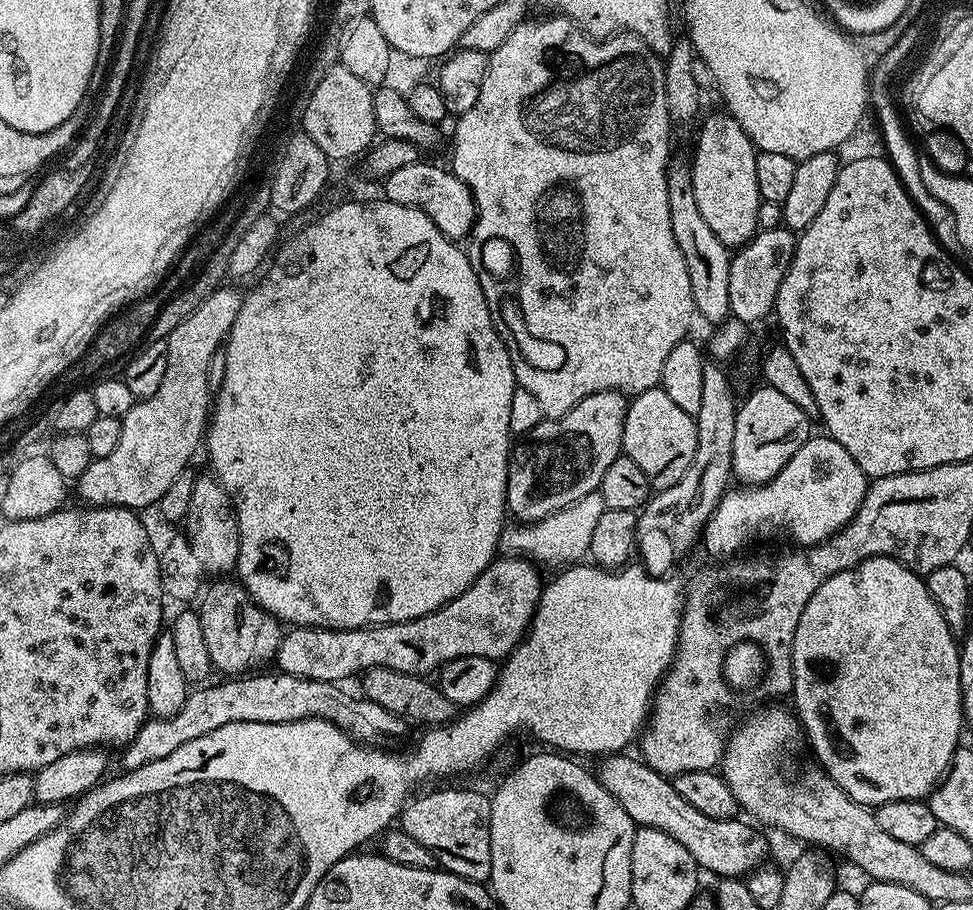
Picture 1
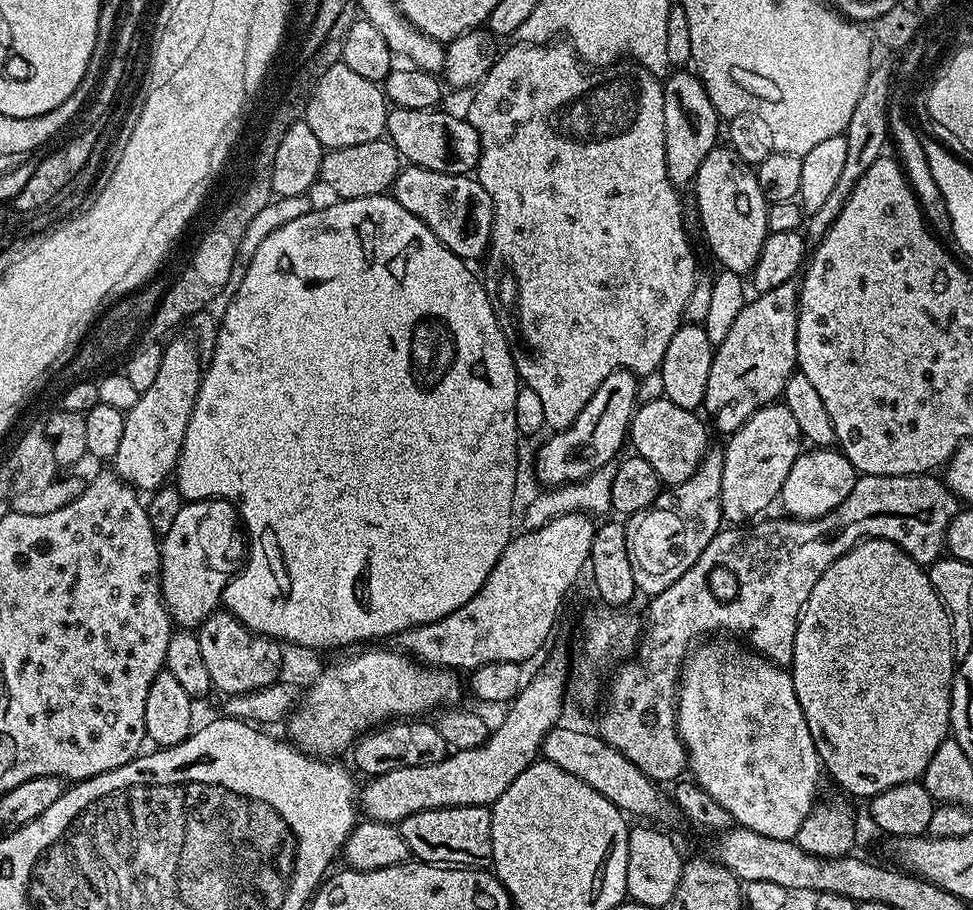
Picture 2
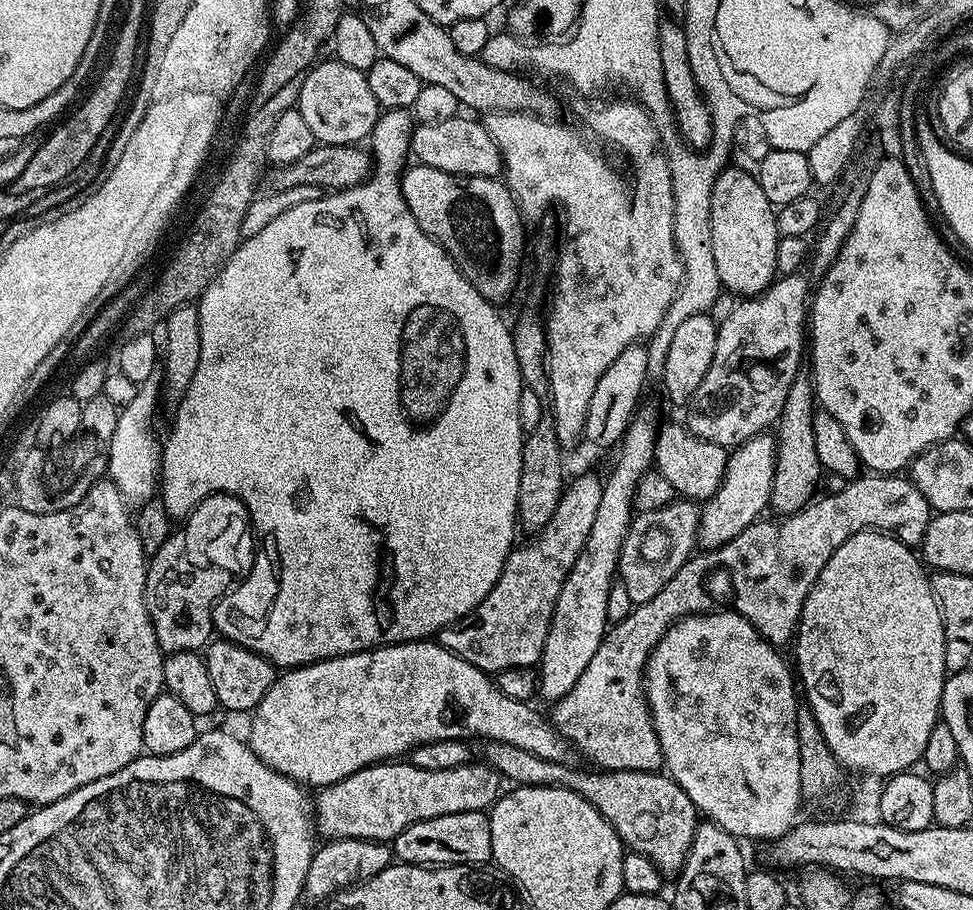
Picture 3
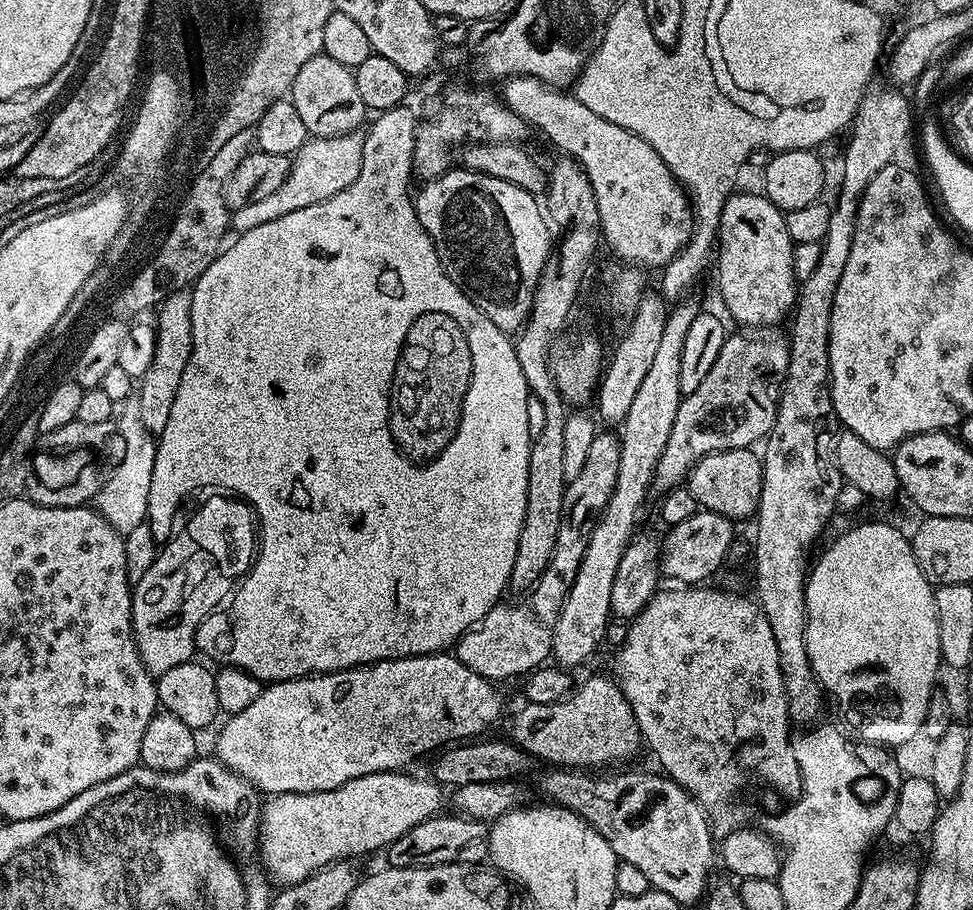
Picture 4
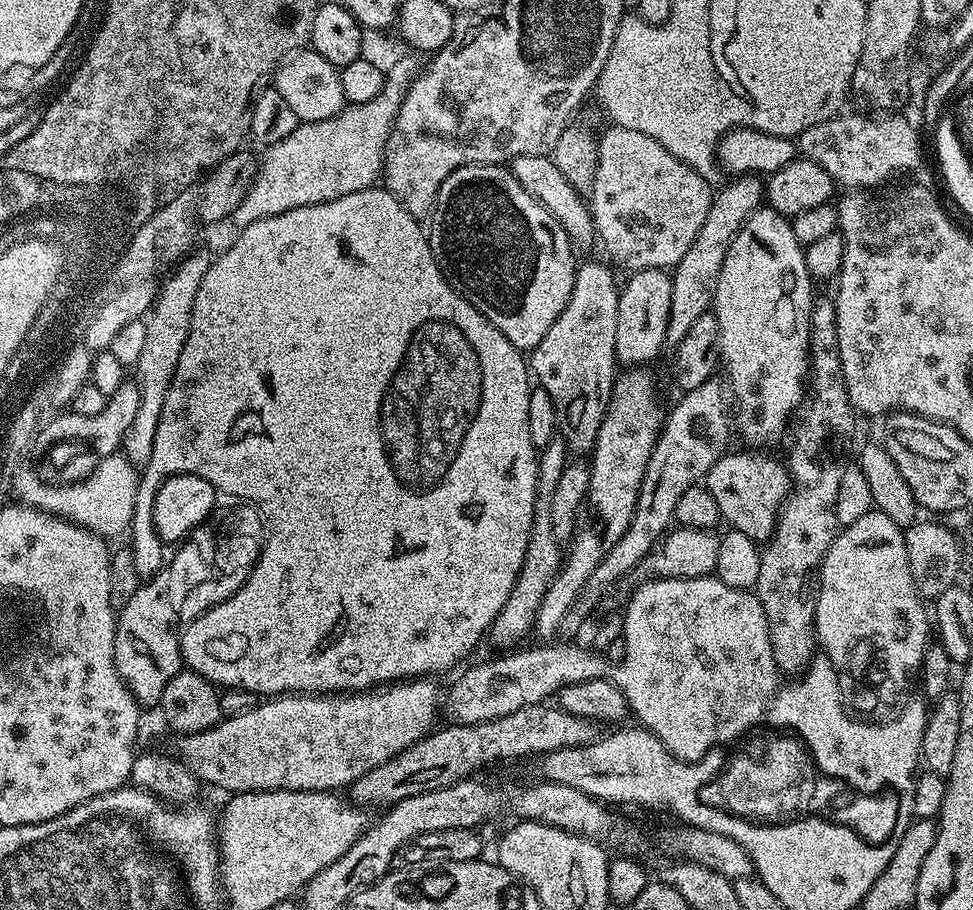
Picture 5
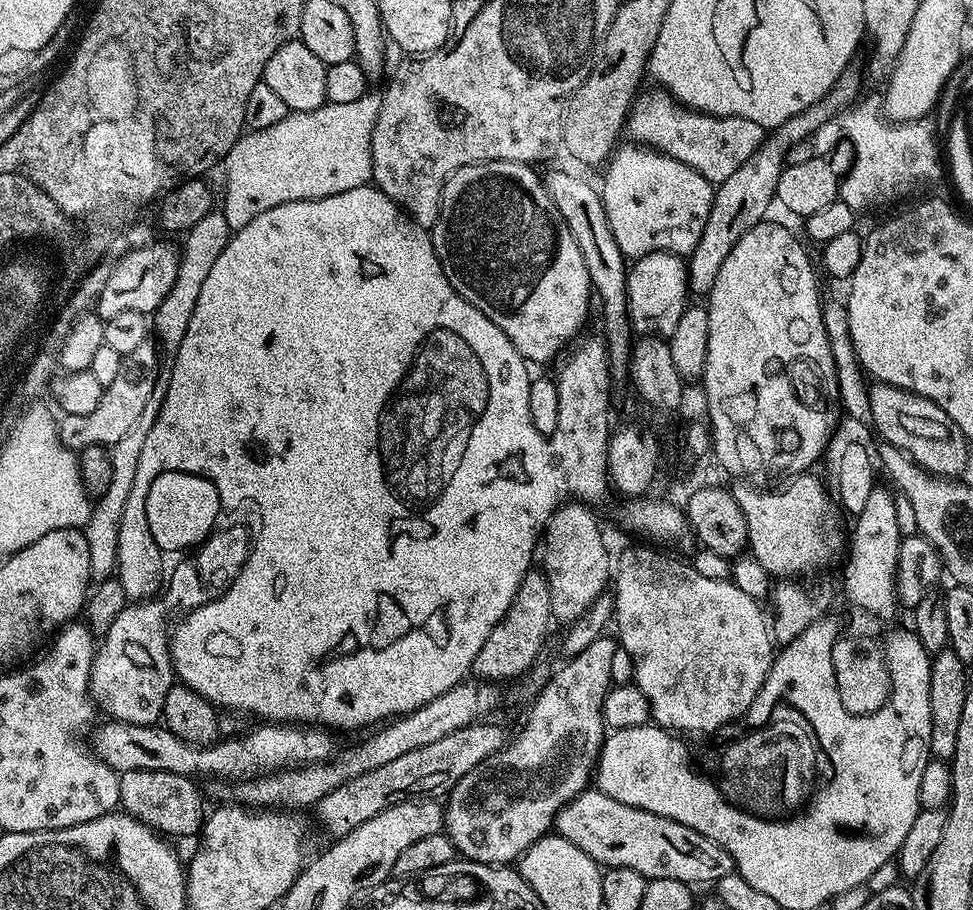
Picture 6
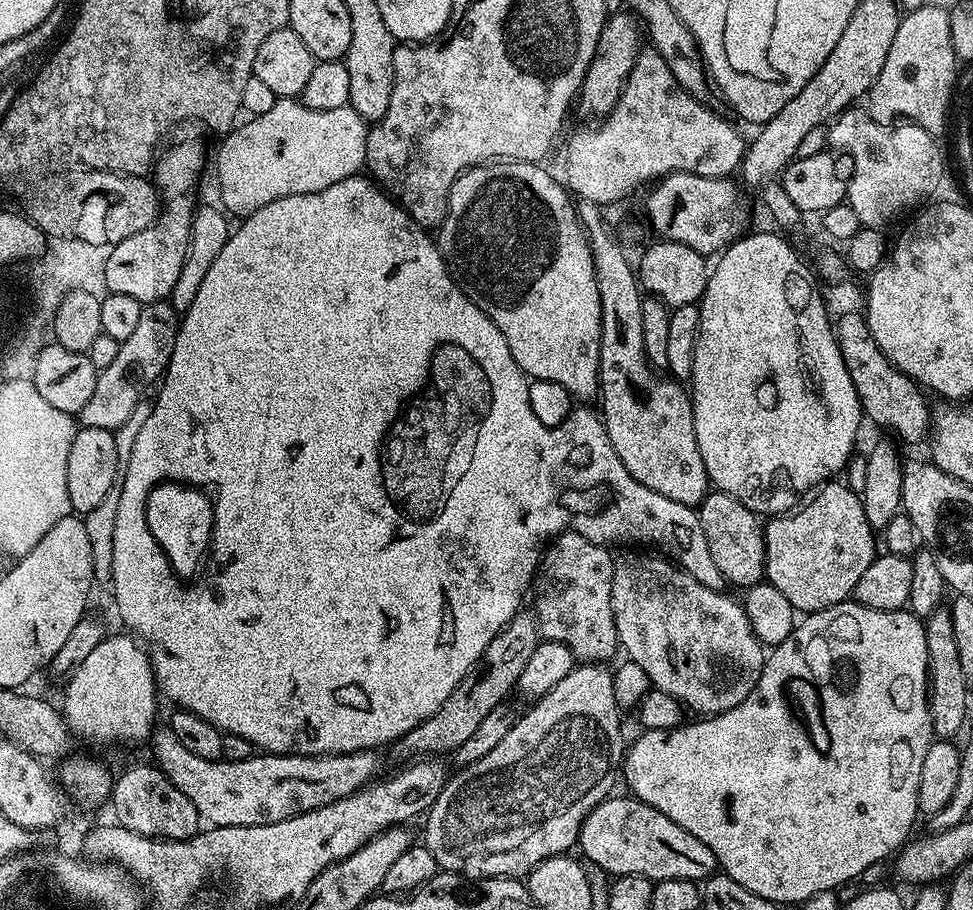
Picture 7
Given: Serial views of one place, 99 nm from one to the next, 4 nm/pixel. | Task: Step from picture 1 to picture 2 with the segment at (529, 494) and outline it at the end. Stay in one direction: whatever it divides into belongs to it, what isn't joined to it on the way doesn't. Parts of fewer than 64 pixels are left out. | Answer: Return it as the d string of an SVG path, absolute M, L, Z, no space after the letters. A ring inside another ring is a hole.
M612 372L598 390L590 398L586 406L582 406L582 414L574 418L572 425L565 432L552 432L549 440L540 448L540 453L536 456L536 476L549 489L555 489L562 484L578 483L584 480L592 472L602 467L604 463L615 461L621 455L620 447L626 444L626 437L630 432L632 414L638 407L636 399L637 377L631 372Z

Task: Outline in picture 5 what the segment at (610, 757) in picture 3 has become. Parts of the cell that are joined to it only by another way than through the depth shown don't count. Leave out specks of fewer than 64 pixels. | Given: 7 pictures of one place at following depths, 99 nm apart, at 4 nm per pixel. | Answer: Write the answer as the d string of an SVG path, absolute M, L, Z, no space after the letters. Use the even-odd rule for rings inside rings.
M547 703L526 706L506 714L506 718L494 718L477 724L449 723L449 728L437 727L414 746L402 750L382 766L362 774L350 786L351 803L357 806L384 804L391 806L414 794L445 788L459 780L475 777L479 768L494 764L498 760L520 760L523 756L539 758L546 752L559 748L578 748L581 744L591 744L594 739L593 721L580 716L571 716L560 707L548 708Z

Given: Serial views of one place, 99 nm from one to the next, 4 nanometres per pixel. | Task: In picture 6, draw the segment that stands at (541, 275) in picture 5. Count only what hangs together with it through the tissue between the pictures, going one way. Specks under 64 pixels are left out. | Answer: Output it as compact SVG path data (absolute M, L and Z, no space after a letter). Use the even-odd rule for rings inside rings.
M484 160L480 164L462 166L446 182L444 193L440 199L440 218L430 232L432 244L436 247L440 265L450 286L454 286L456 293L462 298L466 298L466 302L470 302L478 310L482 310L482 314L486 314L486 318L490 318L490 322L494 322L494 326L498 326L502 330L502 334L506 334L506 338L510 338L510 342L518 350L518 354L533 365L535 365L534 363L544 364L547 360L552 359L555 361L581 335L580 327L588 320L588 299L593 299L594 296L590 274L586 270L586 262L582 258L582 250L578 250L578 242L574 242L574 234L570 234L558 206L554 206L541 173L536 172L539 171L535 167L519 164L513 160Z

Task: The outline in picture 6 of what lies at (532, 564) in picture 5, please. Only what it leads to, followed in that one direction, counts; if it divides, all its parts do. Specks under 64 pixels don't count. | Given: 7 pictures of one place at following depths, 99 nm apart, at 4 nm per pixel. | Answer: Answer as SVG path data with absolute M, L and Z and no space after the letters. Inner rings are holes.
M530 570L518 586L518 594L514 594L510 610L506 610L502 622L490 630L490 638L486 638L482 650L478 650L478 658L474 658L472 663L471 675L481 682L515 681L541 659L540 651L548 640L548 627L553 627L553 624L550 586L543 571Z

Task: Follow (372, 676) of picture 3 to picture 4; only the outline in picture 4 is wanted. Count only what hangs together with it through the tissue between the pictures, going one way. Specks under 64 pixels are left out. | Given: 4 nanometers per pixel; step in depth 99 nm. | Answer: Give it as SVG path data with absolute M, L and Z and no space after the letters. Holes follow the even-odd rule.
M447 651L431 652L425 656L407 656L397 660L379 660L373 664L361 664L359 668L347 668L341 672L317 672L310 676L299 676L293 680L277 680L261 687L258 698L254 698L253 704L246 706L246 710L229 716L223 721L224 729L216 736L214 756L230 771L237 772L239 776L248 781L253 789L260 791L261 788L262 791L268 792L267 794L334 790L338 786L342 786L354 778L362 778L366 774L407 769L409 767L407 764L414 763L419 756L424 756L427 752L435 753L445 746L483 737L487 733L484 731L494 727L504 712L504 704L500 701L496 688L497 685L493 681L474 674L474 670L470 670L470 666L466 666L455 654L449 654Z

